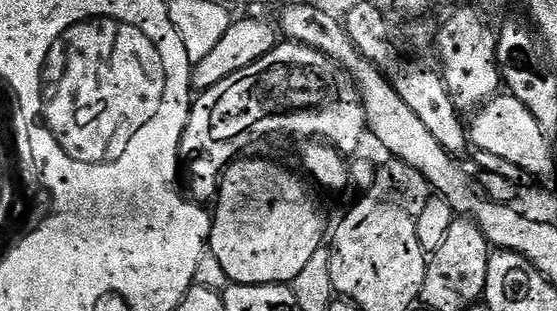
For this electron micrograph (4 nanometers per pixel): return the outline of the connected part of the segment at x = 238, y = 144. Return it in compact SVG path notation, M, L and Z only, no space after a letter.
M282 40L279 41L272 52L268 52L260 60L248 64L248 68L244 68L240 72L232 72L232 76L220 80L220 84L212 84L212 88L201 91L201 93L193 99L190 107L190 115L188 116L188 124L182 133L182 157L180 159L180 166L184 171L184 182L188 187L189 197L199 204L209 203L209 198L210 201L217 199L218 188L227 166L235 161L243 152L249 151L246 149L248 149L257 138L262 138L265 134L287 134L290 138L310 138L306 140L317 140L319 143L337 150L338 153L343 156L351 156L350 154L357 152L358 145L362 142L362 137L367 137L368 134L366 113L362 107L362 100L358 97L357 86L355 86L354 82L350 79L350 75L347 74L345 70L335 66L329 58L325 58L320 52L316 52L307 46L302 46L299 42Z

